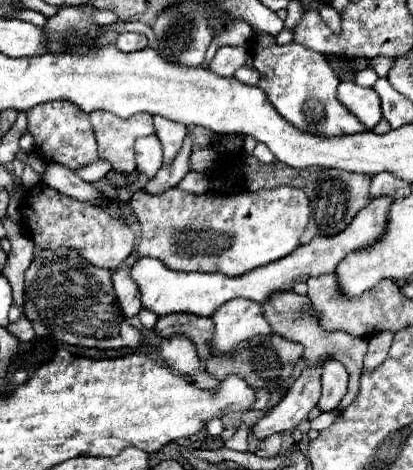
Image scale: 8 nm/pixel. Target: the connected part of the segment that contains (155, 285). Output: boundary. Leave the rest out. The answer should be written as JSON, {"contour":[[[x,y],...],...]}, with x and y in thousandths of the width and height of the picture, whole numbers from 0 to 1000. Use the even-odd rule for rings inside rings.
{"contour":[[[906,421],[906,426],[896,426],[896,434],[886,443],[877,443],[862,455],[852,477],[833,494],[823,494],[814,502],[794,502],[794,506],[770,502],[751,519],[722,523],[697,545],[688,545],[659,562],[630,566],[591,587],[562,591],[547,583],[426,579],[426,574],[402,570],[378,549],[329,553],[329,562],[315,574],[320,579],[315,587],[339,613],[344,651],[378,664],[378,672],[407,672],[407,668],[431,668],[431,664],[455,664],[455,668],[475,668],[475,672],[513,672],[523,664],[523,655],[533,655],[538,647],[547,647],[562,634],[600,634],[600,638],[639,643],[649,634],[649,626],[659,626],[659,621],[707,617],[707,609],[717,600],[741,600],[751,587],[809,579],[818,557],[833,553],[833,545],[843,536],[872,532],[872,528],[901,519],[906,511],[915,511],[935,485],[935,451],[939,451],[944,434],[949,434],[949,426],[939,426],[939,421]]]}

